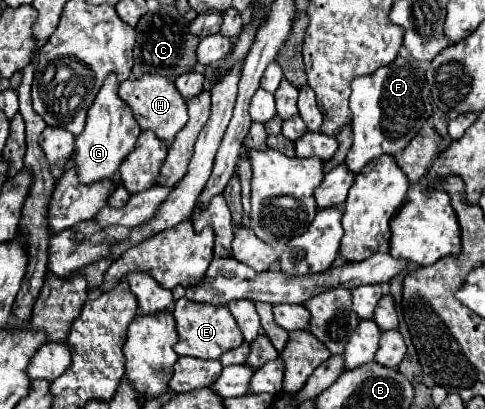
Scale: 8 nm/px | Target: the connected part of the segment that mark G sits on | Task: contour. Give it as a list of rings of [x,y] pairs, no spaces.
[[[109,75],[105,79],[101,91],[97,93],[93,105],[87,111],[87,123],[85,123],[83,133],[75,137],[73,165],[79,175],[79,183],[83,183],[83,185],[111,179],[117,173],[123,159],[133,151],[135,141],[141,133],[129,105],[119,99],[117,89],[119,89],[119,83],[117,83],[115,75]]]

